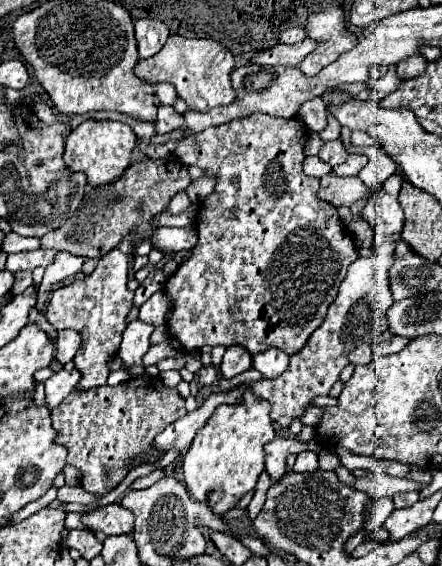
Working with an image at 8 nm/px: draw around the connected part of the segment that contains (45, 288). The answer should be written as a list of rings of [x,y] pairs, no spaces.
[[[65,251],[57,253],[53,263],[45,267],[45,275],[43,275],[43,281],[39,285],[39,301],[37,301],[39,311],[45,309],[45,303],[49,299],[49,293],[53,291],[53,287],[57,283],[73,277],[75,273],[79,273],[83,263],[85,263],[85,257],[77,257],[77,255],[71,255],[71,253],[65,253]]]

